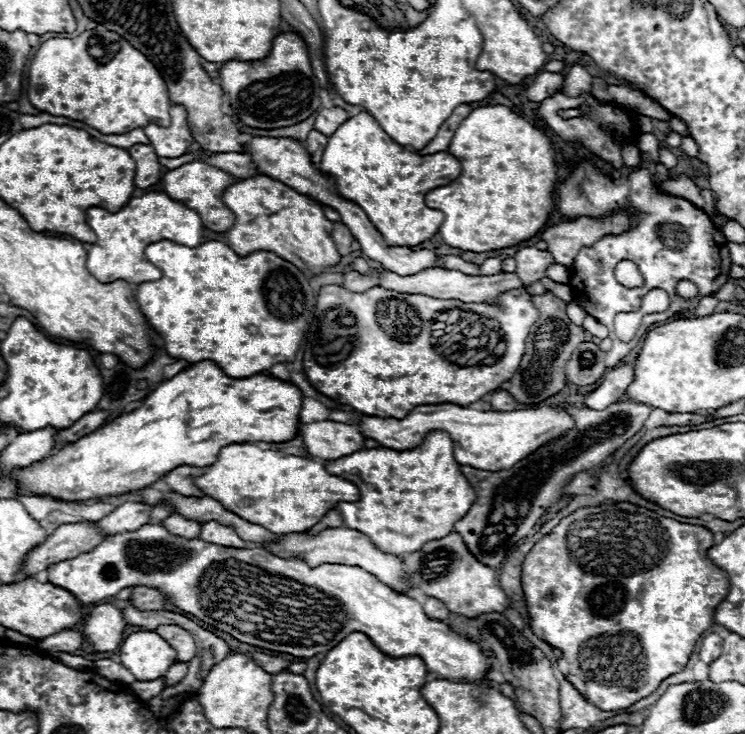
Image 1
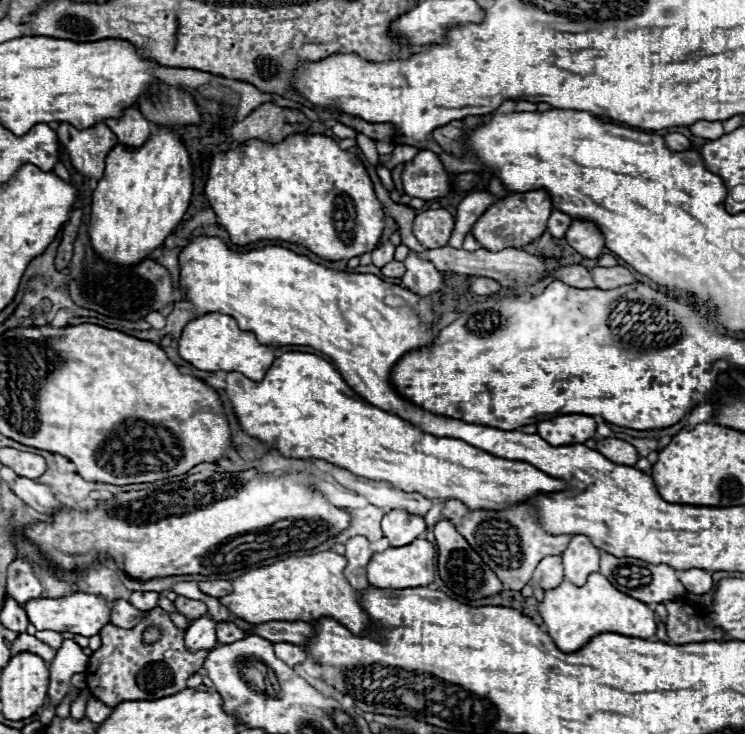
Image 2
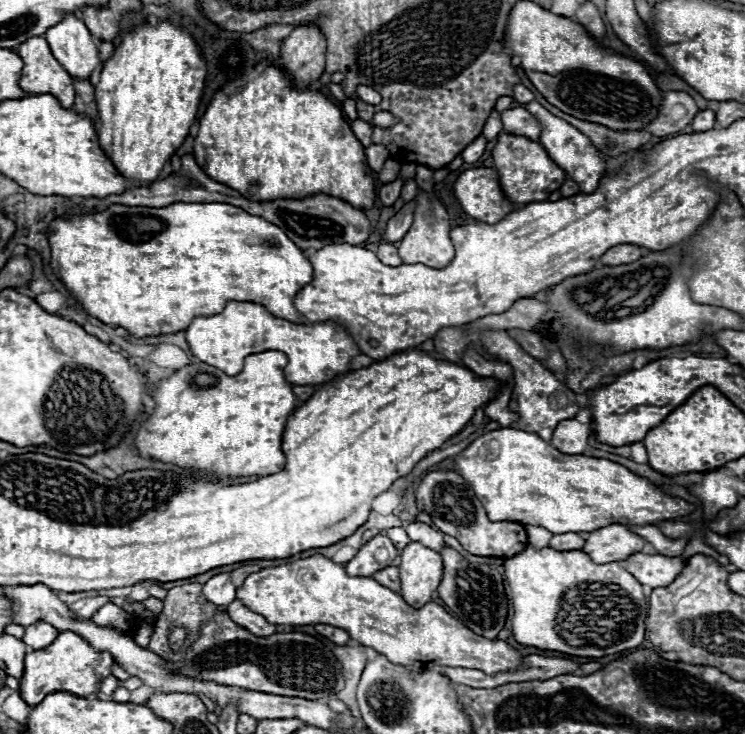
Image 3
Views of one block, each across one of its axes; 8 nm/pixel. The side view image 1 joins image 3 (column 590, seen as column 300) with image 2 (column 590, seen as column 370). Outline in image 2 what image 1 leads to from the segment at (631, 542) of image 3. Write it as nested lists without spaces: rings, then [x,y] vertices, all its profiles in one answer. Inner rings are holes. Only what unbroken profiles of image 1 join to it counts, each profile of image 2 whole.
[[[572,536],[568,548],[562,554],[564,578],[574,582],[574,586],[584,586],[586,578],[592,572],[598,572],[600,554],[602,552],[586,536]]]

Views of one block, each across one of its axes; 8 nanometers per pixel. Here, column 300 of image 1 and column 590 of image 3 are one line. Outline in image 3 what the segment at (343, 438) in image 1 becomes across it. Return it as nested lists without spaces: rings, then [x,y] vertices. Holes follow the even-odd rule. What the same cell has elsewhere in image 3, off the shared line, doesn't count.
[[[574,418],[562,420],[556,426],[550,444],[558,446],[558,450],[562,450],[564,454],[584,454],[584,450],[588,448],[590,434],[592,434],[590,424],[582,424]]]

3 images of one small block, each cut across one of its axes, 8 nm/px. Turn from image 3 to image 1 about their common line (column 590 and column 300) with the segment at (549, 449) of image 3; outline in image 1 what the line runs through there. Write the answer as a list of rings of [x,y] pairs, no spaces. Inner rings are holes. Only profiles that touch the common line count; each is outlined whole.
[[[256,444],[224,446],[208,472],[194,478],[194,484],[208,498],[218,500],[226,510],[272,534],[310,530],[340,500],[356,502],[360,498],[360,492],[352,482],[330,476],[326,468],[312,458],[290,456],[280,450],[260,450]]]

